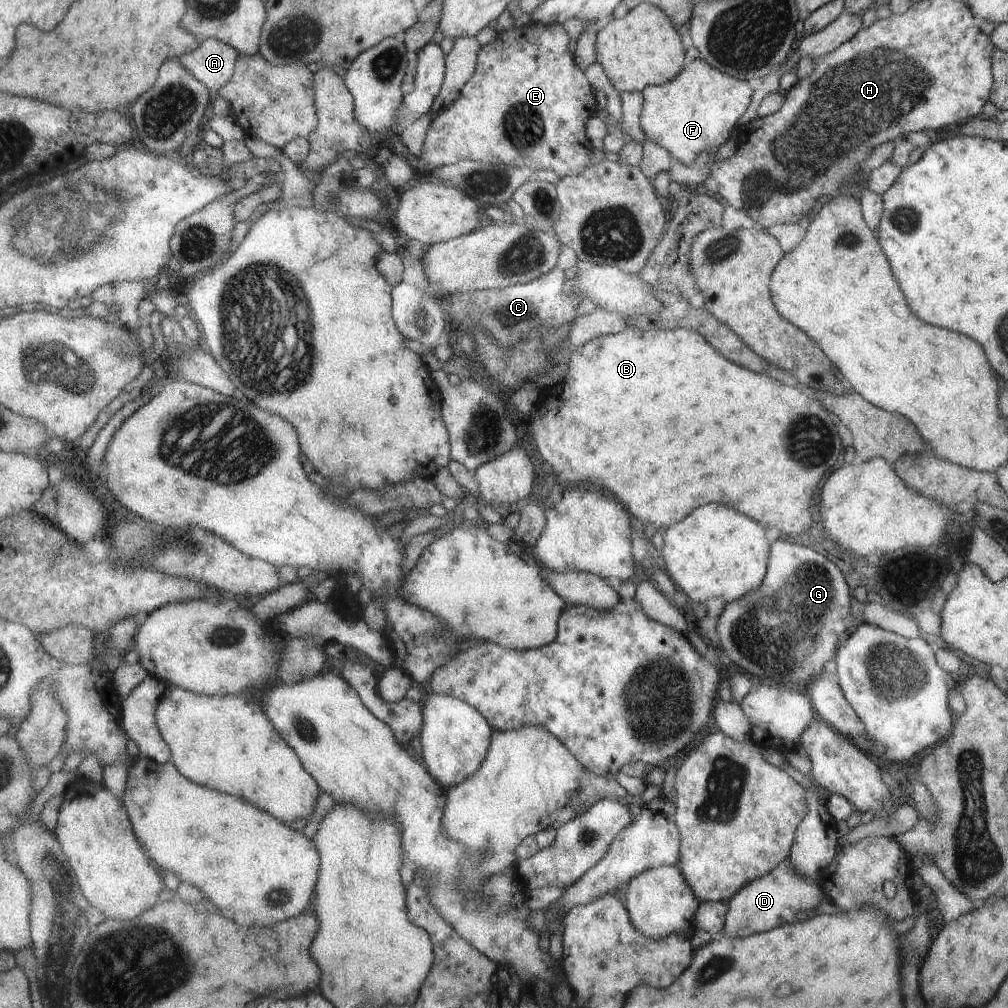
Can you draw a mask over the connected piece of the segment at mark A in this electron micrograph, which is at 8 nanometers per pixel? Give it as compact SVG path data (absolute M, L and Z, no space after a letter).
M205 40L195 52L185 54L181 60L197 80L217 92L234 77L239 57L239 52L228 44Z

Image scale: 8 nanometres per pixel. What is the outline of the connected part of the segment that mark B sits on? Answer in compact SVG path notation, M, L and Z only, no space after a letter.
M629 326L623 332L600 336L583 346L571 348L567 372L563 380L557 384L557 394L565 400L543 400L541 406L536 406L528 418L532 443L537 447L536 454L541 458L544 470L552 474L555 482L554 491L559 494L557 488L571 486L571 484L591 484L591 486L603 488L615 494L617 498L621 498L621 502L629 510L633 508L633 516L637 516L645 524L657 526L657 530L661 532L673 524L683 522L697 506L705 502L723 502L725 506L731 506L733 510L739 510L741 514L747 514L749 518L755 518L755 522L763 526L775 526L783 534L799 534L809 528L811 496L819 480L823 478L823 474L829 470L831 464L835 464L842 448L839 437L835 433L835 424L829 413L823 410L819 401L807 398L799 388L785 385L765 374L753 374L741 366L731 364L719 352L711 348L703 335L685 327L645 330Z

